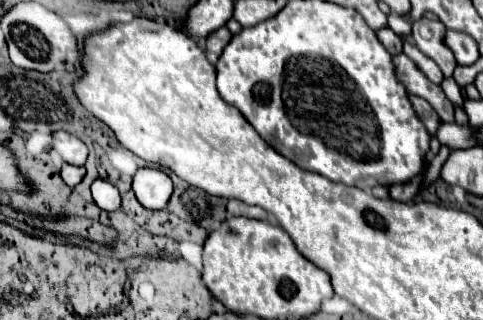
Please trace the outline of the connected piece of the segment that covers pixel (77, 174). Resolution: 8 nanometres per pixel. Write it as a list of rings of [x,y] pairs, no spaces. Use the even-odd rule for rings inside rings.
[[[63,164],[61,168],[61,178],[65,180],[67,186],[77,186],[85,176],[85,168],[83,166],[71,166],[71,164]]]

